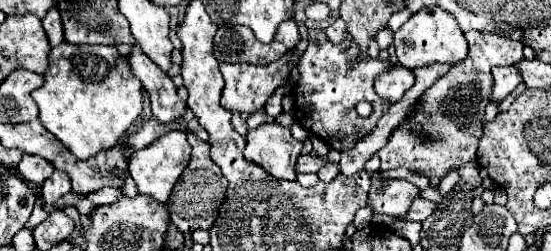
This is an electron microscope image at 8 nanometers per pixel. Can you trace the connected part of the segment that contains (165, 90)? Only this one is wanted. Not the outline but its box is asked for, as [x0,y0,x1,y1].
[128,46,186,124]

